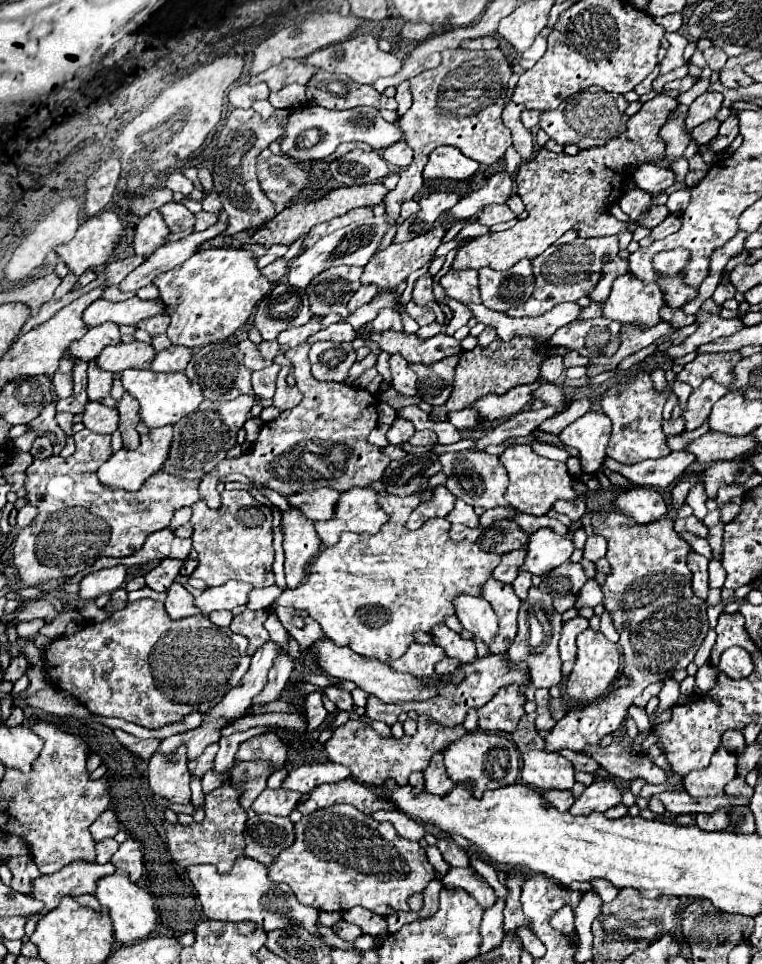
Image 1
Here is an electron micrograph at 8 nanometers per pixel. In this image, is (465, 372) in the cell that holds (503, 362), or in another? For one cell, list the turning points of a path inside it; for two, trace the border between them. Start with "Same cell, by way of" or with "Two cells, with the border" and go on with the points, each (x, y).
Same cell, by way of (485, 373)

